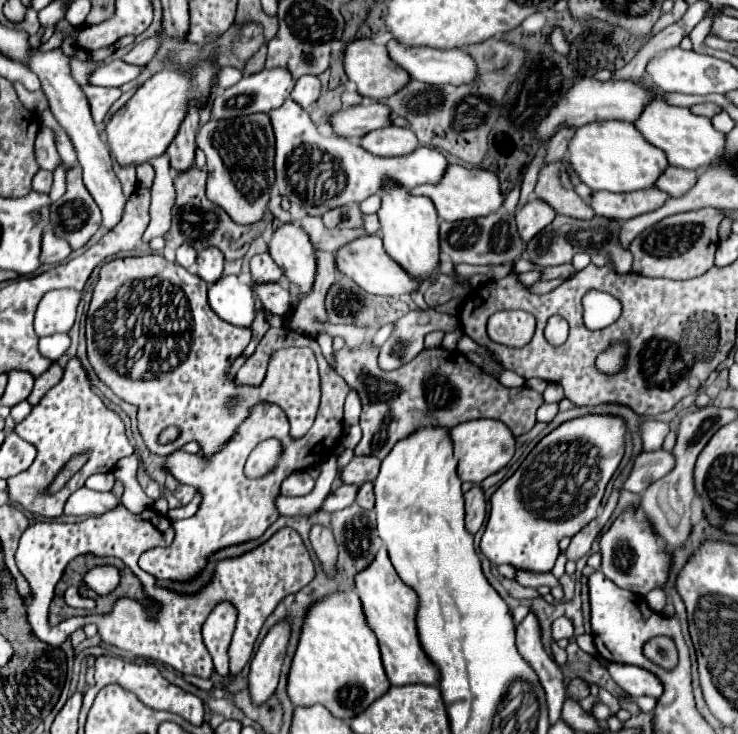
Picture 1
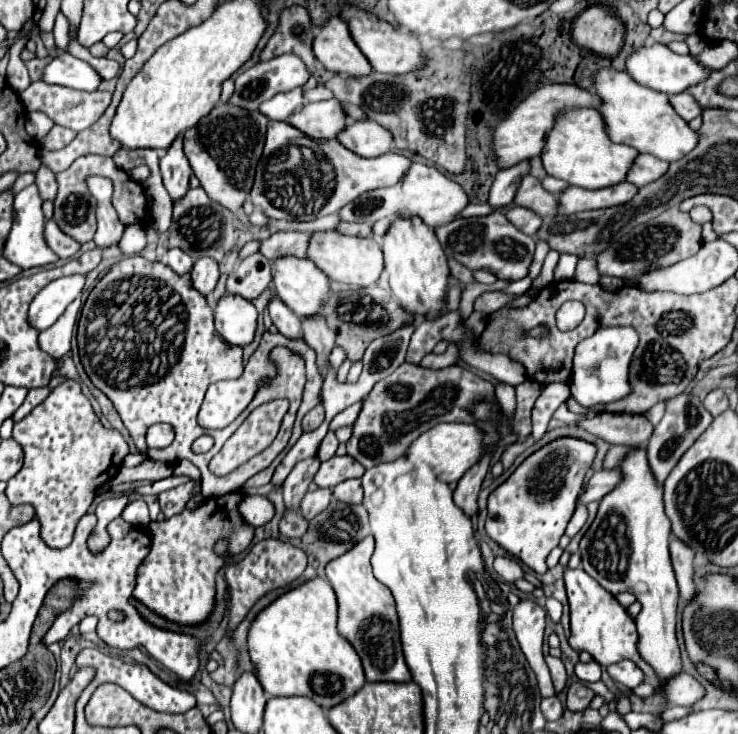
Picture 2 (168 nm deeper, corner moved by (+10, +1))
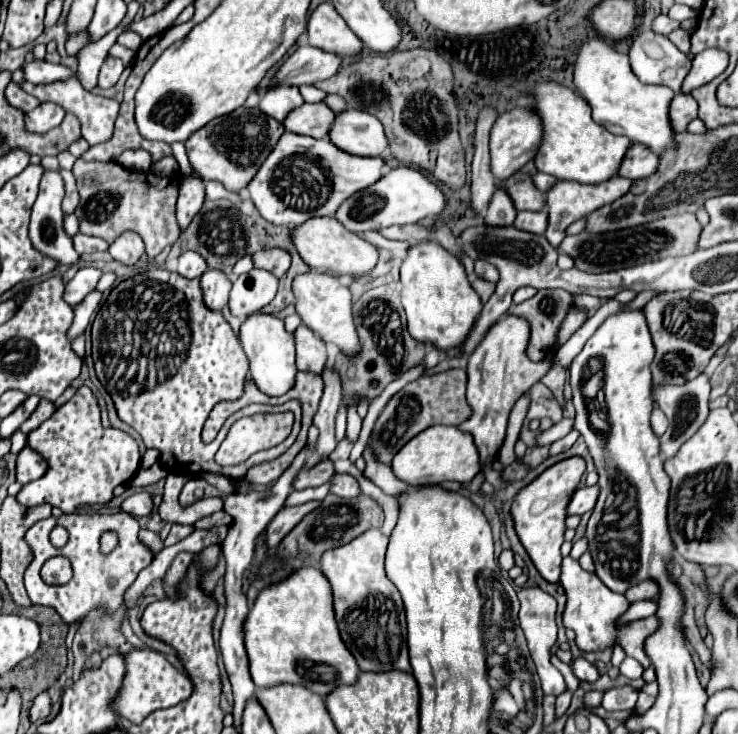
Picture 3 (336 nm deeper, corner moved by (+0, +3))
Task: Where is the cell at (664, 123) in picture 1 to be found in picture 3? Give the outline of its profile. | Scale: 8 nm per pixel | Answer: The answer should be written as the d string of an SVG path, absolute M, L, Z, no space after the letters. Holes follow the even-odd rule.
M600 37L582 43L574 67L574 85L578 93L590 103L592 117L598 125L614 135L626 135L632 143L642 143L654 153L678 147L674 129L670 125L670 101L674 93L664 85L644 85L630 69L628 55L618 53Z

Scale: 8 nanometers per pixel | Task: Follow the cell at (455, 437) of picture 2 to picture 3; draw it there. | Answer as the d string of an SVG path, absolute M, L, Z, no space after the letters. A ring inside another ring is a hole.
M434 425L434 427L418 433L418 437L410 439L398 451L398 455L392 461L392 471L398 479L402 479L408 485L442 483L442 481L468 483L480 471L478 449L476 449L474 439L470 437L470 433L460 431L458 427Z

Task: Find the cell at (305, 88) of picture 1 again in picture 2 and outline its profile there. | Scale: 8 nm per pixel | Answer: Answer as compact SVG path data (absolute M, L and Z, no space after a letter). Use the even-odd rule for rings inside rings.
M298 87L294 91L278 93L272 99L264 101L260 105L260 113L272 121L286 121L302 103L304 103L304 97L302 97L302 89Z

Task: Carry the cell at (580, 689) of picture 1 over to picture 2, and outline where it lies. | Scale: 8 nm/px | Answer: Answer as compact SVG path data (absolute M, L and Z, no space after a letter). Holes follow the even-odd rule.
M576 681L574 685L568 687L566 709L570 709L570 711L584 711L594 697L596 697L596 693L592 689L588 689L584 683Z

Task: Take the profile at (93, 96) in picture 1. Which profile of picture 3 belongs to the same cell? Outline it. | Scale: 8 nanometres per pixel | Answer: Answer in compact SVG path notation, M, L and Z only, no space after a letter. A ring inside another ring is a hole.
M70 79L70 81L58 81L58 83L48 83L48 85L34 85L34 83L24 83L22 89L30 95L34 95L40 103L44 101L52 101L56 105L62 105L62 109L66 113L74 113L74 117L78 117L80 125L82 125L82 137L90 143L90 145L96 145L96 143L102 143L106 139L112 137L112 129L114 129L114 121L116 121L116 115L118 115L118 107L120 103L116 99L110 99L110 97L104 97L104 95L94 95L90 91L86 91L76 79Z

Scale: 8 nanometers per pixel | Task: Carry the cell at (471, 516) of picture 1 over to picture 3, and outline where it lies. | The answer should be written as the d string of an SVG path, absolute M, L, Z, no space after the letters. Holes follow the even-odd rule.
M504 315L492 329L486 333L482 343L476 347L476 351L468 359L468 405L472 407L472 415L462 421L458 427L462 431L472 433L474 443L480 453L480 465L490 465L500 447L506 439L506 427L508 417L514 407L514 403L526 393L534 383L538 383L550 369L550 363L532 363L526 357L526 345L528 345L528 323L522 317Z

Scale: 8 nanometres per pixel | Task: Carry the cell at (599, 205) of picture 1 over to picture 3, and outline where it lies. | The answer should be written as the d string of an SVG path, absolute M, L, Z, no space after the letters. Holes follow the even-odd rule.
M612 177L610 181L598 183L598 185L584 185L584 183L576 183L576 181L558 181L548 193L546 193L546 207L548 207L548 229L546 229L546 239L550 241L550 245L554 245L558 249L558 245L562 243L562 239L566 237L564 231L570 223L586 217L588 213L592 213L594 209L600 209L606 203L616 201L618 197L626 195L632 187L632 181L626 177Z

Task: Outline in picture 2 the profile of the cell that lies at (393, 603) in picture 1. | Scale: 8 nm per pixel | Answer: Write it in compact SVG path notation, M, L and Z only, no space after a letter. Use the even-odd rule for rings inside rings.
M368 535L356 543L344 555L326 563L326 577L338 599L338 633L356 649L366 681L410 681L410 671L402 657L400 629L394 597L386 585L382 585L370 567L374 553L374 537Z

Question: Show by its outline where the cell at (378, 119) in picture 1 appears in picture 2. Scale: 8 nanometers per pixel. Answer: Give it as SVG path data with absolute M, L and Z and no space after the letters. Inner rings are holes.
M336 99L320 103L304 103L288 123L310 139L334 139L344 129L344 109Z

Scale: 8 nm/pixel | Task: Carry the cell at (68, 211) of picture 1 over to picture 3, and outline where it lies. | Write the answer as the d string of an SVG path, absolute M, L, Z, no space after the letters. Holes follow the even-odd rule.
M78 159L72 169L76 183L78 183L78 193L80 193L80 205L74 211L74 215L80 221L80 231L86 235L96 235L108 243L112 243L122 231L136 231L146 245L146 255L156 257L166 245L174 245L180 231L178 231L178 221L174 221L174 209L176 209L176 197L178 197L178 175L172 177L158 177L154 173L134 173L128 169L122 169L122 165L108 161L108 163L88 163Z

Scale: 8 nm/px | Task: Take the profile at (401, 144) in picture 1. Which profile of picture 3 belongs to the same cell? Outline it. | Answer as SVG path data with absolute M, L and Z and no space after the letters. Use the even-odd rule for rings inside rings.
M346 109L336 115L328 139L352 155L376 157L384 155L388 149L388 137L382 123L374 115L356 109Z

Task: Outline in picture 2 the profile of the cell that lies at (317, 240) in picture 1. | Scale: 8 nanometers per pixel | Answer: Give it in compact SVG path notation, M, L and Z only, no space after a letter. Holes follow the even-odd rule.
M274 233L268 239L260 241L260 253L266 255L268 261L276 261L286 255L306 257L308 249L308 233Z

